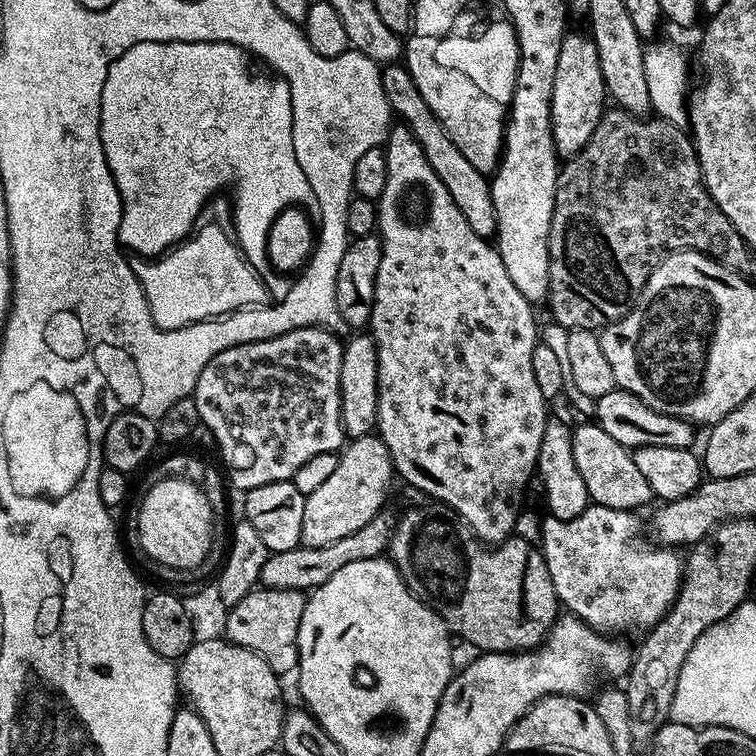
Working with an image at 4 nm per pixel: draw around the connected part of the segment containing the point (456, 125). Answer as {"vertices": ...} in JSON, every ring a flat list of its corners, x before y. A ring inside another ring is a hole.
{"vertices":[[428,58,428,68,424,68,424,60,422,66,418,64,406,64,406,66,414,66,414,70,408,70,414,78,414,86,418,86,422,98,426,98,426,106,434,110,438,122,442,122,446,134,450,134,454,146,462,150,462,155,470,162,470,166,474,166,474,170,485,174,495,172,504,150,504,129,506,127,506,120,500,117,500,108,496,108,496,104,484,104,484,100,480,100,480,92,476,92,476,88,472,88,472,84,464,80,464,76,456,76,456,72,447,72,443,63,432,68,432,58]]}

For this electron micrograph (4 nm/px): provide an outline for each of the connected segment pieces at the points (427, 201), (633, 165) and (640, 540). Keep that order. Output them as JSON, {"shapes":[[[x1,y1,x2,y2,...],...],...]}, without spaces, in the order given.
{"shapes":[[[396,126,389,131,384,153,386,154,388,177,386,178,386,190,382,190,378,201,380,265,378,266,376,285,374,286,374,302,372,303,372,319,370,321,370,335,374,338,376,349,378,350,378,418,376,419,376,432,380,437,380,441,386,446,386,450,390,450,392,466,395,475,399,479,401,476,402,479,409,480,418,491,425,492,428,498,445,504,447,508,453,508,472,527,472,532,480,541,485,545,495,546,501,544,503,540,507,540,509,536,515,533,516,519,520,517,522,505,526,500,528,479,536,472,536,459,538,458,538,450,542,446,542,434,546,430,550,419,550,413,548,413,549,405,545,401,542,390,538,390,538,381,534,379,534,366,531,364,531,360,534,358,534,346,538,342,538,325,536,326,536,316,532,313,535,311,533,305,529,304,526,298,522,298,522,294,518,294,518,286,514,286,514,282,510,282,510,274,506,274,506,266,502,262,499,251,485,237,474,234,474,230,470,230,469,224,466,223,466,218,462,218,462,210,458,210,458,206,454,206,454,198,450,198,450,190,446,190,446,186,442,186,442,178,438,178,438,174,434,172,434,166,430,166,430,162,426,160,426,154,422,152,422,146,408,127]],[[612,106,605,111,604,117,598,122,594,134,590,134,590,142,578,150,578,154,567,157,562,167,556,173,556,201,554,202,554,214,550,222,550,238,548,239,550,250,550,286,548,287,547,307,552,307,551,319,569,330,573,328,591,328,602,330,607,324,613,324,615,320,621,320,626,313,636,305,636,300,642,294,650,274,658,267,664,257,671,252,687,250,689,252,706,252,712,259,720,264,725,264,733,272,748,274,752,268,753,249,734,230,730,218,722,214,722,210,710,198,710,194,704,185,704,175,700,172,700,163,696,157,696,145,692,143,692,137,687,131,670,122,659,118,645,118,643,115,625,112,617,106]],[[589,503,588,508,578,514,578,518,564,520,546,516,540,521,538,547,544,555,546,570,550,570,550,582,554,582,556,599,563,607,564,604,568,607,565,609,571,615,583,620,595,632,620,634,616,632,628,631,647,634,668,613,680,593,685,557,679,556,675,547,661,546,649,539,645,521,644,524,640,521,640,515,636,510,627,512]]]}

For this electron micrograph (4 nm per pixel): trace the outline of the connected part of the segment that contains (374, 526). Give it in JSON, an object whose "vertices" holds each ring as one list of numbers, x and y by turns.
{"vertices":[[388,506,381,508,378,515,370,518,370,522,366,522,366,526,362,526,362,530,354,530,354,534,346,534,346,538,338,538,338,542,330,542,330,546,314,546,313,548,301,546,269,554,266,558,266,566,262,566,260,584,274,590,298,590,307,593,311,589,322,586,322,582,330,582,330,578,334,578,334,574,338,574,338,570,342,570,342,566,350,566,350,562,362,562,383,557,388,552,388,543,392,541,392,531,395,530,398,519,397,513,392,513,390,508]]}

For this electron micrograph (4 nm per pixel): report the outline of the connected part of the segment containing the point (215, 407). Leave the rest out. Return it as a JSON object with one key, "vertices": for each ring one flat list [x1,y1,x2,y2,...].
{"vertices":[[317,326,290,330,278,338,227,348,206,362,196,383,194,399,200,423,208,426,214,434,218,455,228,467,226,476,233,489,249,490,268,483,291,481,298,466,314,458,314,454,339,453,345,447,340,393,343,353,341,337]]}

